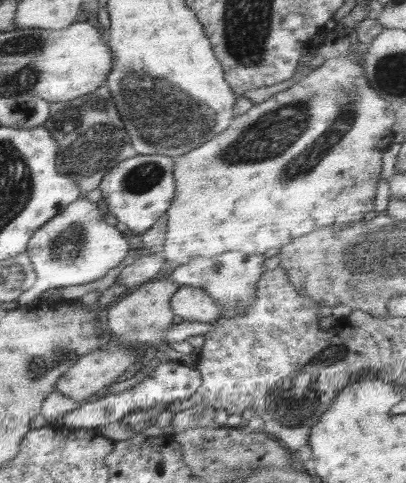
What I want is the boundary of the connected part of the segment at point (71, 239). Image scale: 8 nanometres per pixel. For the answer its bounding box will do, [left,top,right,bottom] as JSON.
[18,197,130,306]

